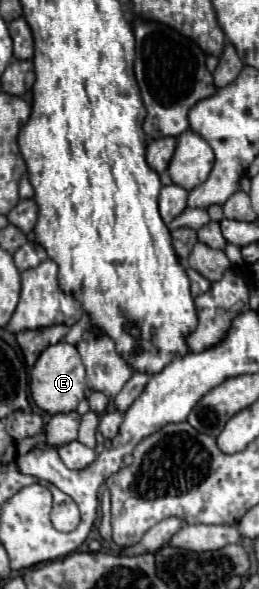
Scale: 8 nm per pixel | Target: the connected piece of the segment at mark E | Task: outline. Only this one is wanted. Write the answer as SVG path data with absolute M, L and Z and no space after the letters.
M58 342L56 346L48 346L48 350L40 354L30 374L30 394L36 406L44 412L60 414L76 410L78 402L86 396L86 370L76 346L68 342Z

